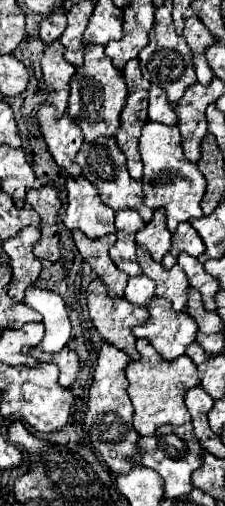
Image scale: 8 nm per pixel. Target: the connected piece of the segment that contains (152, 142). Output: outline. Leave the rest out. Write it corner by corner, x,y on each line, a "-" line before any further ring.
149,121
143,127
141,139
139,139
139,151
143,159
143,205
157,209
163,207
167,211
167,227
173,233
181,221
189,221
195,217
201,217
201,199
205,193
205,177
197,169
197,163
191,163
185,159
181,149
181,135
179,127
169,127
163,123

